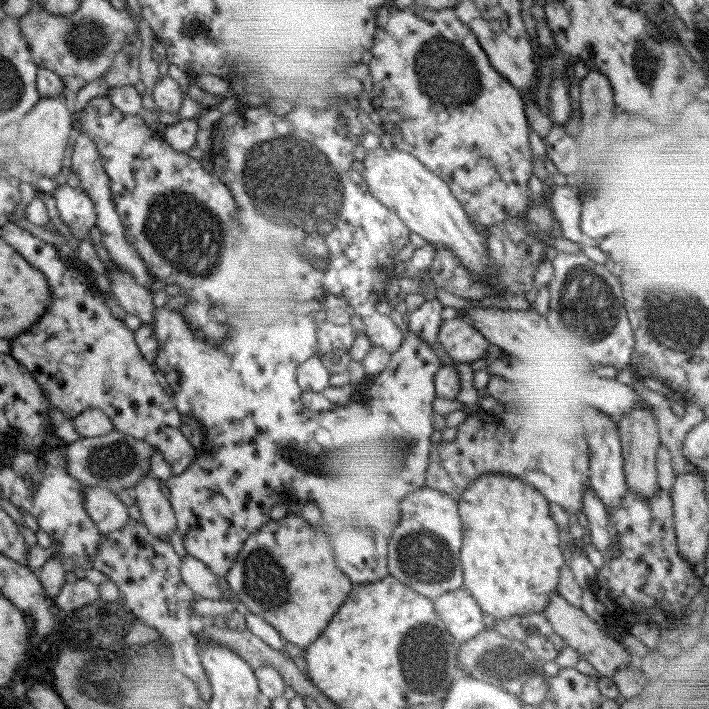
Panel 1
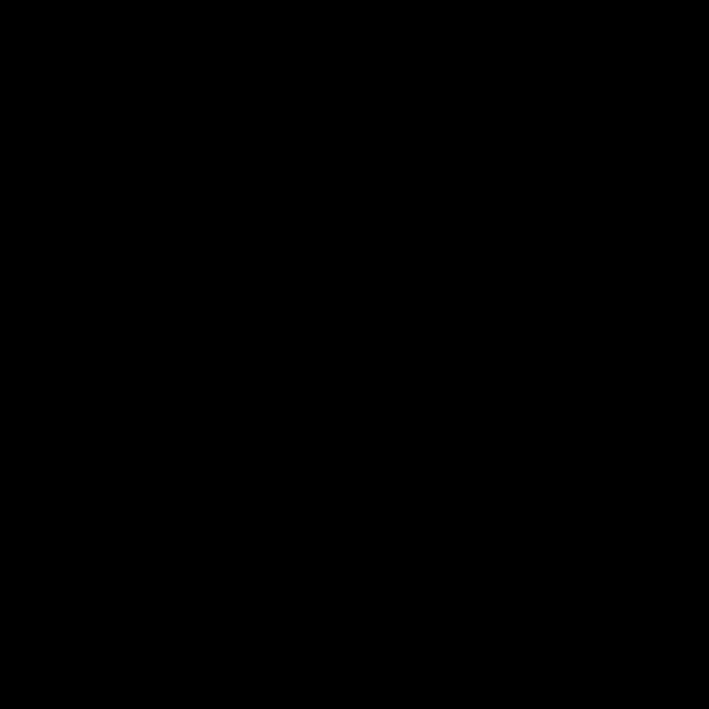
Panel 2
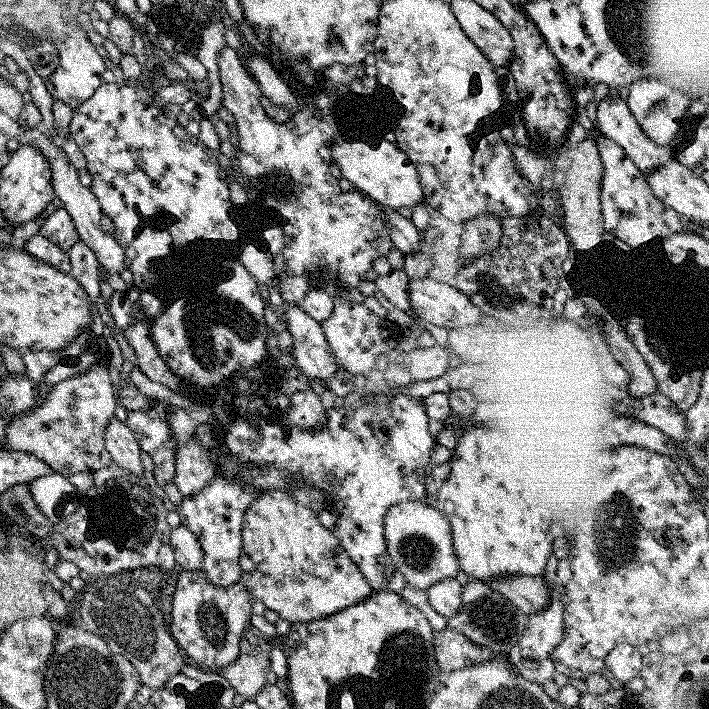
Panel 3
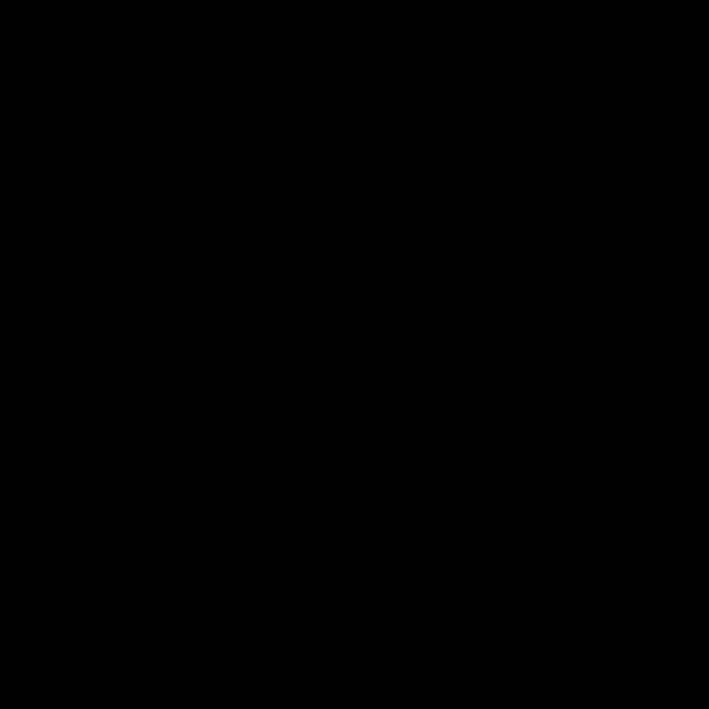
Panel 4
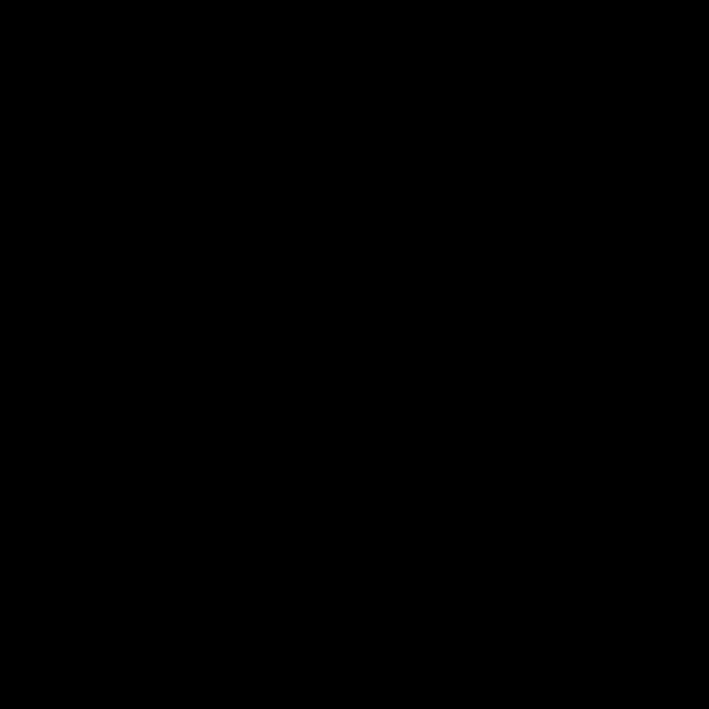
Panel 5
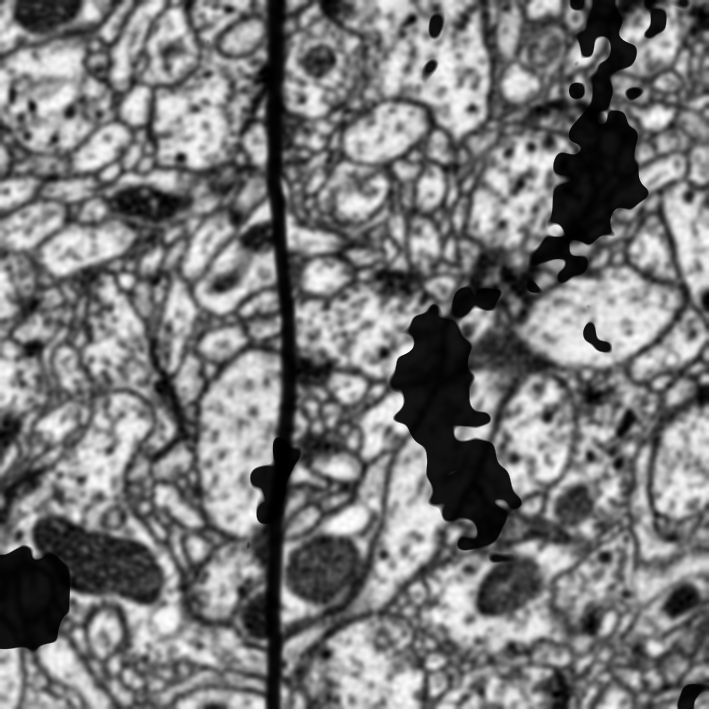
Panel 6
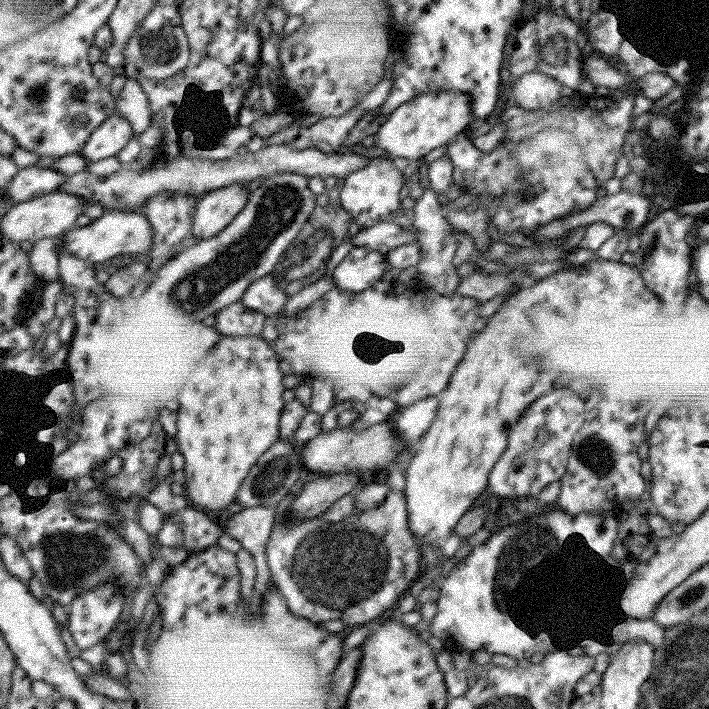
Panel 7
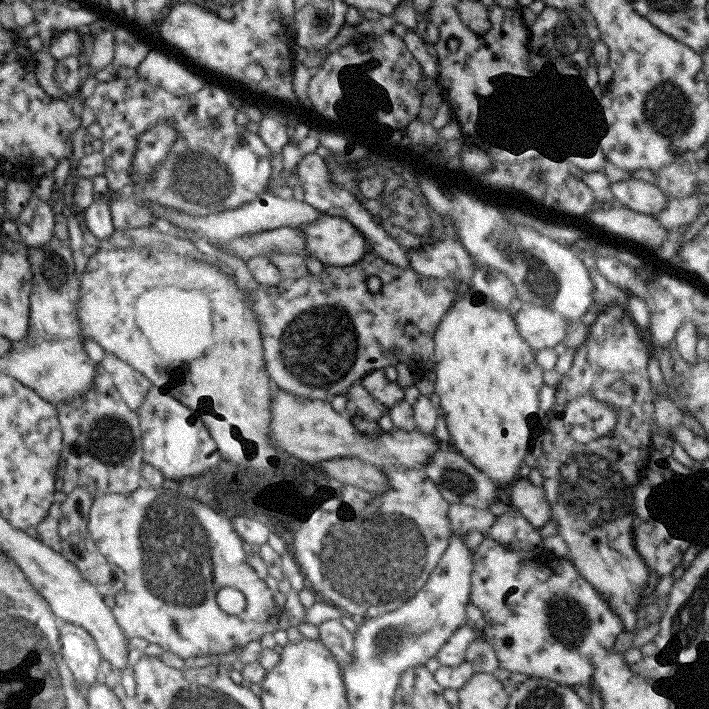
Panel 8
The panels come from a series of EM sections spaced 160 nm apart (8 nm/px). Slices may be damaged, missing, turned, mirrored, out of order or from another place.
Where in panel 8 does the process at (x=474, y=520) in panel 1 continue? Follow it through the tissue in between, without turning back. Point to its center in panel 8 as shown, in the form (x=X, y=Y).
(x=488, y=389)

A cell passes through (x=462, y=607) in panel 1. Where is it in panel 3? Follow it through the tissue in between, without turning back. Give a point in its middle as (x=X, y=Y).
(x=444, y=598)

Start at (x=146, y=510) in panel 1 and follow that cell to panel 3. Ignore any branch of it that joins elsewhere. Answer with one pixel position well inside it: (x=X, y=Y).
(x=120, y=444)

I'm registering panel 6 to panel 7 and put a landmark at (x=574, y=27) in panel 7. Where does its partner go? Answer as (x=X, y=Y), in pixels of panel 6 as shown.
(x=563, y=27)

